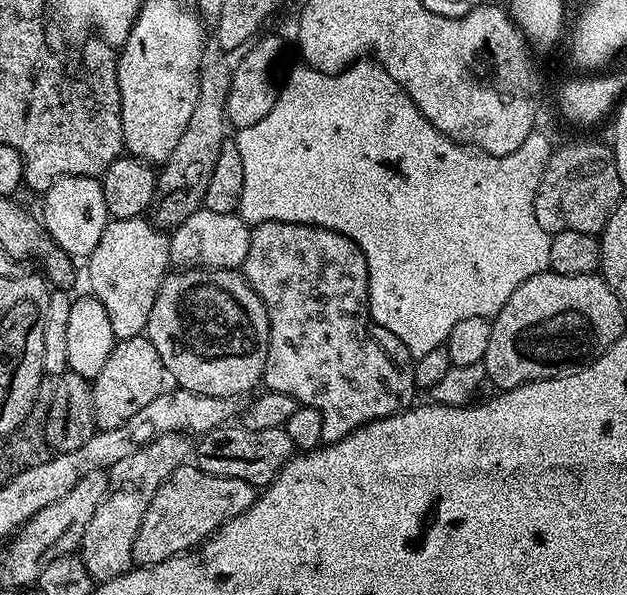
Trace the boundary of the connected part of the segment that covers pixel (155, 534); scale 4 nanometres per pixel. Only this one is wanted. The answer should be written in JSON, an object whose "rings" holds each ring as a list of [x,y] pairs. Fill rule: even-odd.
{"rings":[[[194,463],[177,467],[177,471],[173,471],[173,475],[169,475],[169,479],[161,483],[161,487],[157,487],[157,495],[153,495],[153,501],[149,503],[149,509],[141,519],[141,527],[137,527],[137,539],[133,539],[134,564],[139,567],[156,565],[170,557],[177,557],[180,553],[192,552],[196,547],[202,546],[226,521],[231,521],[246,511],[254,503],[256,496],[256,486],[245,479],[209,475]]]}

